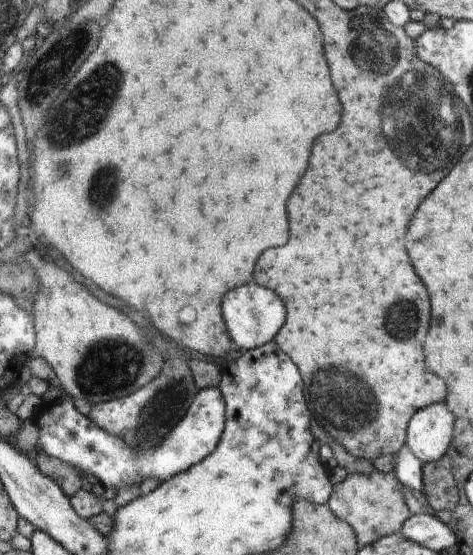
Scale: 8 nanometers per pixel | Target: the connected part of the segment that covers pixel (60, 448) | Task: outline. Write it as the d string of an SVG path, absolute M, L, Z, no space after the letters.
M216 384L202 387L192 401L191 412L168 433L168 441L150 450L128 447L120 437L100 429L90 416L76 409L73 400L70 397L60 398L42 415L34 413L30 419L38 427L36 446L48 457L56 457L68 465L76 465L76 469L84 469L92 481L98 481L108 489L139 485L148 477L156 477L162 482L176 473L186 472L215 451L226 429L226 399Z

